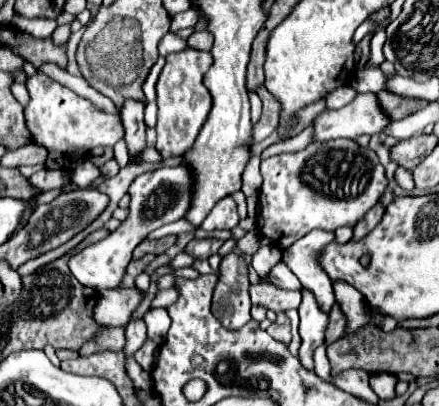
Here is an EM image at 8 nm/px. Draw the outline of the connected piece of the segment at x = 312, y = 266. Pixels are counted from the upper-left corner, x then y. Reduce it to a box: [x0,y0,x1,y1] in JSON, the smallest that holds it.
[283,230,335,312]

